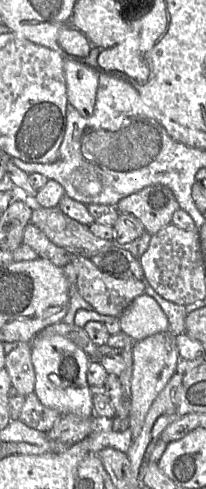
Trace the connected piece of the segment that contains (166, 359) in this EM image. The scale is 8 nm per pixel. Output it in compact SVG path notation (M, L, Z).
M168 331L156 333L134 342L131 408L128 416L133 441L139 436L153 401L175 373L180 360L175 337Z

